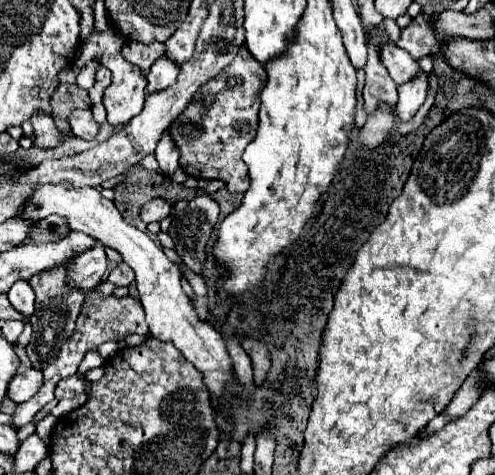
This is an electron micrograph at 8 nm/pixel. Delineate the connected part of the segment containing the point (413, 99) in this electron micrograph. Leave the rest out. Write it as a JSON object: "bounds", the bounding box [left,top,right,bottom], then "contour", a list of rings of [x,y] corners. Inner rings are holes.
{"bounds":[397,70,427,120],"contour":[[[423,70],[417,72],[417,76],[413,80],[409,80],[407,84],[399,86],[399,102],[397,102],[397,114],[401,120],[411,120],[415,116],[415,112],[421,108],[421,104],[425,102],[425,94],[427,94],[427,74]]]}

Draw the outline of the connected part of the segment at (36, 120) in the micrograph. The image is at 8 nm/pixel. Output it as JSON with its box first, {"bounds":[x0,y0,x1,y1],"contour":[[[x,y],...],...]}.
{"bounds":[31,110,63,148],"contour":[[[43,110],[41,112],[35,112],[31,116],[31,124],[35,128],[35,144],[39,148],[53,148],[57,146],[57,142],[63,138],[63,134],[55,128],[53,124],[53,118],[47,116]]]}

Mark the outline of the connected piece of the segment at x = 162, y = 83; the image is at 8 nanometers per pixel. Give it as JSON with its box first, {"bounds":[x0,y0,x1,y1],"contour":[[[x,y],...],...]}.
{"bounds":[147,56,179,94],"contour":[[[165,56],[159,58],[147,74],[147,82],[149,82],[147,92],[153,94],[153,92],[161,92],[161,90],[169,88],[171,84],[175,84],[177,74],[179,74],[179,66],[173,60],[167,60]]]}

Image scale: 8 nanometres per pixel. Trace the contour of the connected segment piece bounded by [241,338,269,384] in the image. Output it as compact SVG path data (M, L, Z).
M251 338L243 340L241 346L243 346L245 352L251 356L253 370L255 370L255 374L253 374L253 376L255 376L255 382L261 384L263 378L265 378L265 374L267 374L267 370L269 370L269 352L267 352L267 348L265 348L261 342L251 340Z

